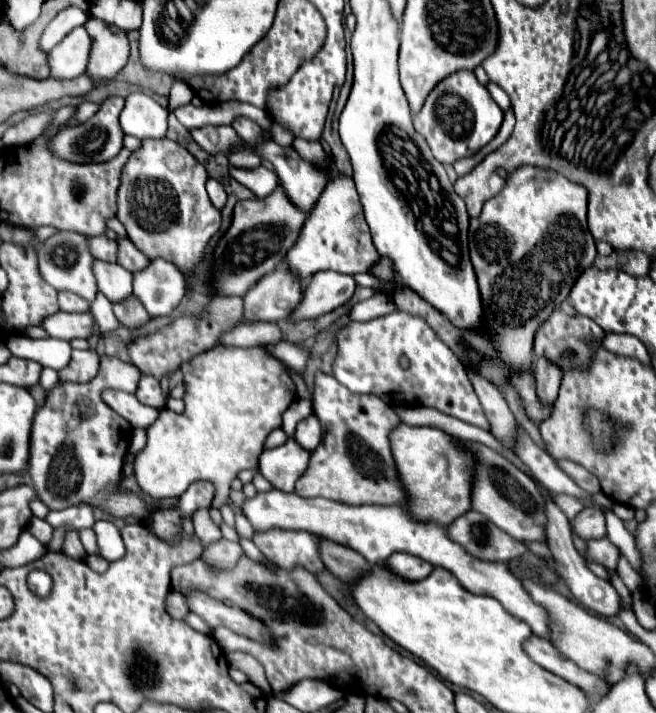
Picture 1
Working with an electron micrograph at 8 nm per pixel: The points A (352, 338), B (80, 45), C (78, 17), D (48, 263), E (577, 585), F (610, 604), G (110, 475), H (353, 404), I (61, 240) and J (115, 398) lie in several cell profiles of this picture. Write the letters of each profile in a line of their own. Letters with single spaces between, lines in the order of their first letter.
A
B
C
D I
E F
G
H
J

